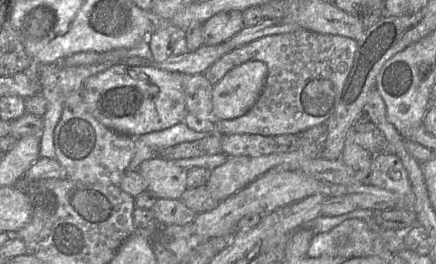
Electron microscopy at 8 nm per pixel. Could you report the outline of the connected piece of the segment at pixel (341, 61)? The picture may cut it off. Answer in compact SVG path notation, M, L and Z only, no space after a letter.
M300 30L268 35L227 53L205 72L206 79L212 85L233 68L248 61L264 62L268 74L253 107L240 117L215 120L216 132L222 135L277 136L300 134L313 126L326 123L337 108L354 62L357 45L357 40L347 36Z

